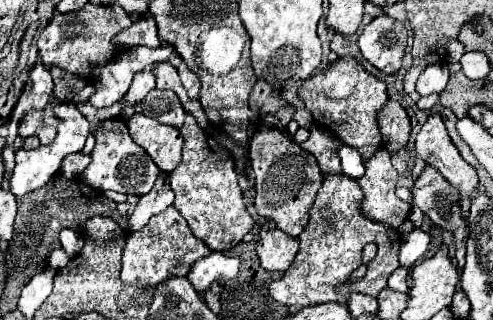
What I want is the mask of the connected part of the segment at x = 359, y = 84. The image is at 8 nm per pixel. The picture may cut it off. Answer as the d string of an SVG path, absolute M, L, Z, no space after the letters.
M341 56L329 64L329 68L307 78L299 88L299 98L305 102L305 108L313 114L319 126L329 126L343 144L359 150L365 160L381 148L377 110L389 100L387 88L383 80L377 80L353 56Z

